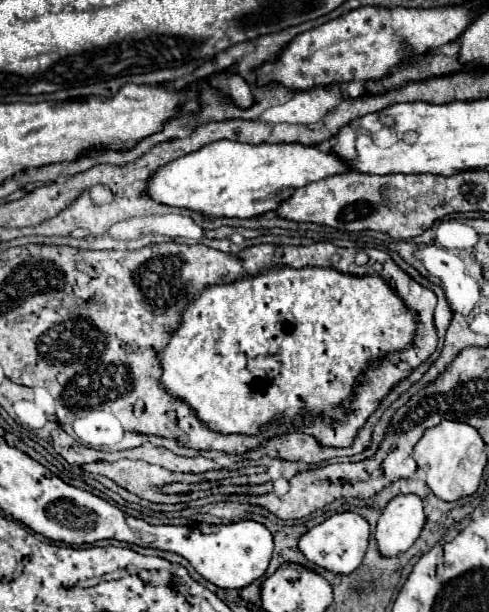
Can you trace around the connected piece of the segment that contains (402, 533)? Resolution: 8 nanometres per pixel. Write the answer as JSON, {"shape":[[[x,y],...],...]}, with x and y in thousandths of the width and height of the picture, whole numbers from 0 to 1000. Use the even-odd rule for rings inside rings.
{"shape":[[[845,806],[804,812],[771,851],[767,881],[779,907],[804,910],[832,900],[857,877],[869,851],[861,812]]]}

